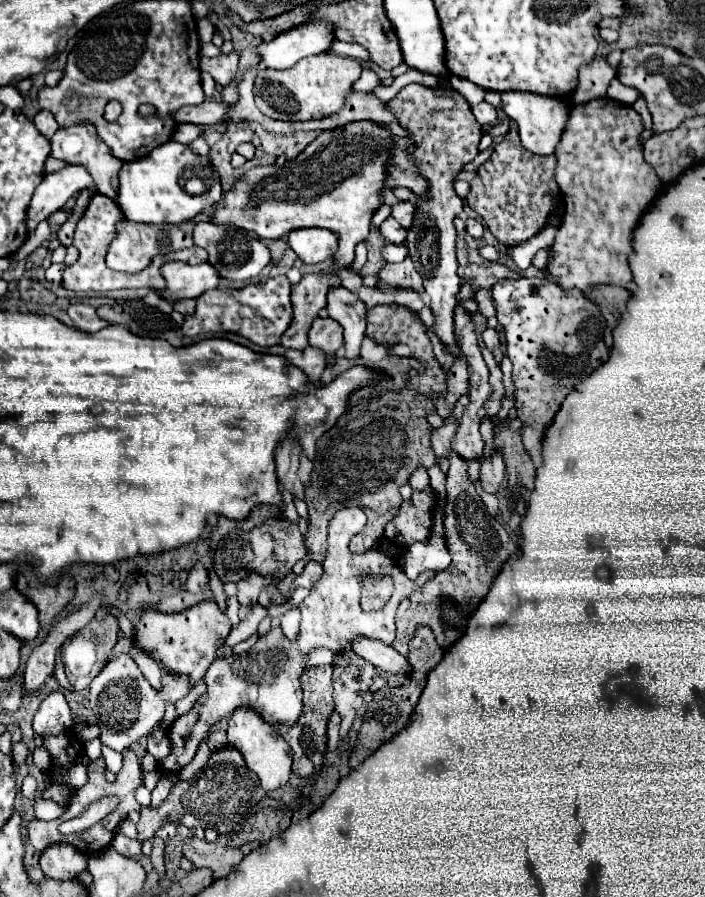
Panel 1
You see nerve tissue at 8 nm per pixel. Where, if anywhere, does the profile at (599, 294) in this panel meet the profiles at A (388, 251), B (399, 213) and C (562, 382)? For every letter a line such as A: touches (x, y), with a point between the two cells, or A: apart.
A: apart
B: apart
C: touches (596, 304)

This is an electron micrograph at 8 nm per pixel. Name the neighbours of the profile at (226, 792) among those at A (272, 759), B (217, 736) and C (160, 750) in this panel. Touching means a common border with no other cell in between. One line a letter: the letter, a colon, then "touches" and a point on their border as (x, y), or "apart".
A: touches (248, 768)
B: touches (219, 749)
C: apart

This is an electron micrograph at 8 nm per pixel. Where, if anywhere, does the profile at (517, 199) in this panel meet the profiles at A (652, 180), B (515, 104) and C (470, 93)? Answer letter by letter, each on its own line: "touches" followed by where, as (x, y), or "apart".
A: touches (554, 174)
B: touches (525, 147)
C: apart

